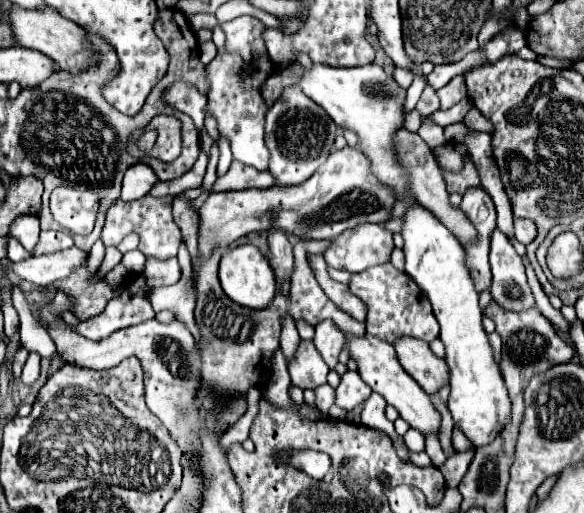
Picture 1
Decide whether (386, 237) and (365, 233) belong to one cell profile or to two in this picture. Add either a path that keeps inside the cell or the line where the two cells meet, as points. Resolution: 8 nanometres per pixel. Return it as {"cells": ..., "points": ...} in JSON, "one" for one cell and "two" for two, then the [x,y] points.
{"cells":"one","points":[[376,238]]}

